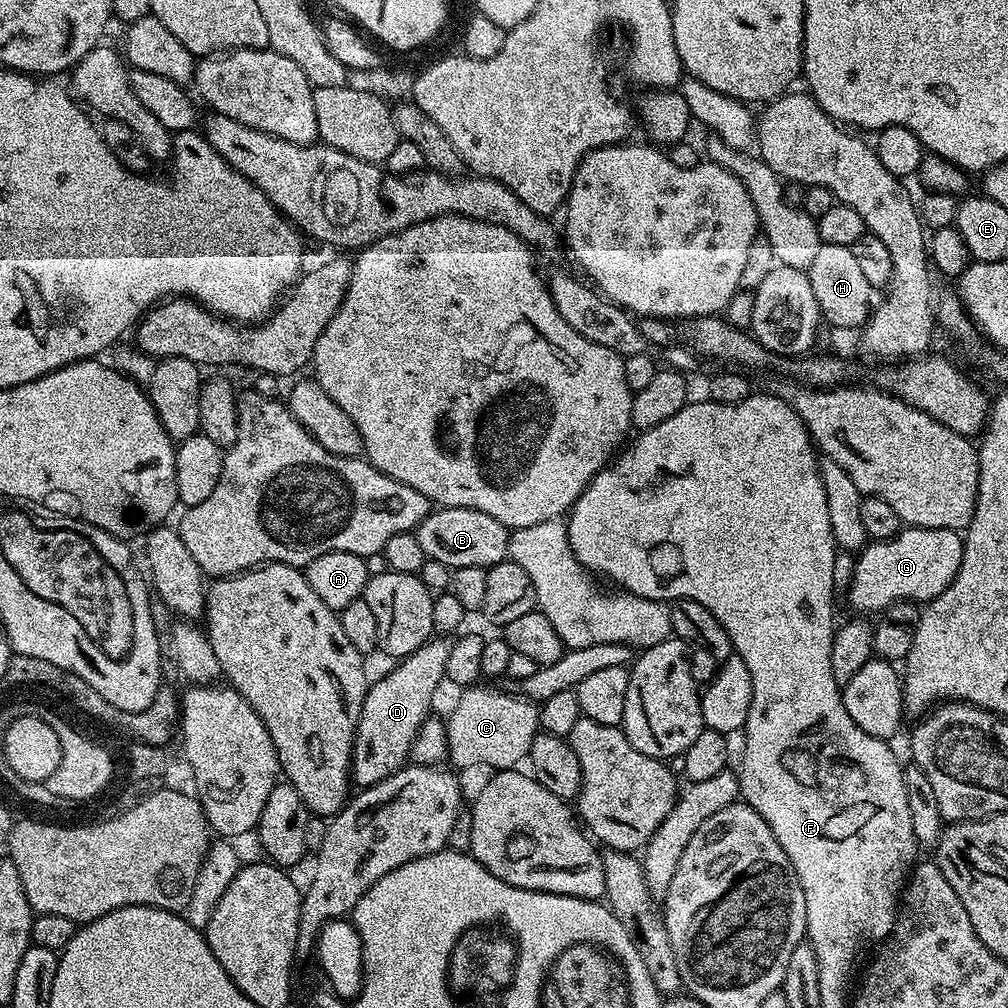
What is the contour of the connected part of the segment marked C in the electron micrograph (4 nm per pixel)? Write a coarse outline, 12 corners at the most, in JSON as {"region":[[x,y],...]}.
{"region":[[465,687],[446,720],[458,768],[524,762],[533,701]]}

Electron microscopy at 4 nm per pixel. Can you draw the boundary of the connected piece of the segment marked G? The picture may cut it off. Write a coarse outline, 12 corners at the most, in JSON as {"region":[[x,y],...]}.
{"region":[[901,527],[859,550],[848,600],[879,614],[938,598],[963,535]]}

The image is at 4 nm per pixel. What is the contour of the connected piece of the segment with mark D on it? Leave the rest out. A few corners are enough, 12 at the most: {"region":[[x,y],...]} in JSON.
{"region":[[447,639],[403,657],[362,702],[350,780],[405,767],[445,679]]}

